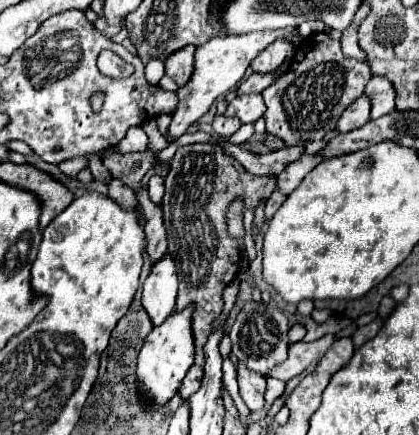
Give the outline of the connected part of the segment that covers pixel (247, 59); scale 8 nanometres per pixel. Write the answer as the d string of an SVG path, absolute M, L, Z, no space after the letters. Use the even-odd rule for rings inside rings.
M288 27L279 30L258 30L258 32L250 32L250 34L228 34L228 36L216 36L212 40L208 40L206 44L202 44L196 50L196 68L194 74L190 78L190 82L182 88L178 88L178 108L172 114L172 122L168 126L166 138L170 140L178 140L180 136L186 134L186 130L208 112L210 104L226 94L228 90L232 90L244 76L246 68L250 66L250 62L256 58L256 54L260 54L266 46L270 46L274 40L278 38L291 37L296 28Z

